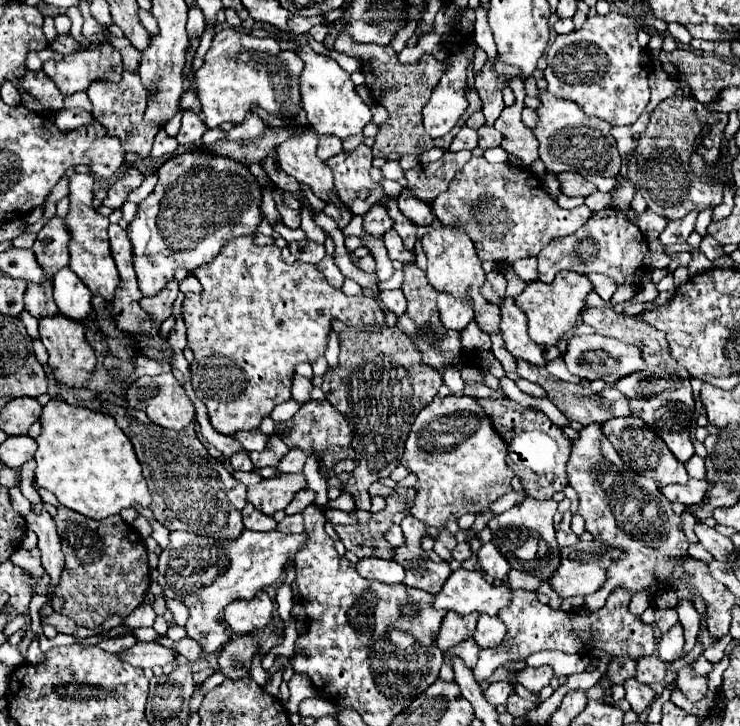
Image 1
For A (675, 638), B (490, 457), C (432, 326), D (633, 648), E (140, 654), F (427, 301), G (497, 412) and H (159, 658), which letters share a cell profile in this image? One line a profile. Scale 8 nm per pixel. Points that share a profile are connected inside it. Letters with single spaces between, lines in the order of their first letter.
A
B
C F
D
E H
G

